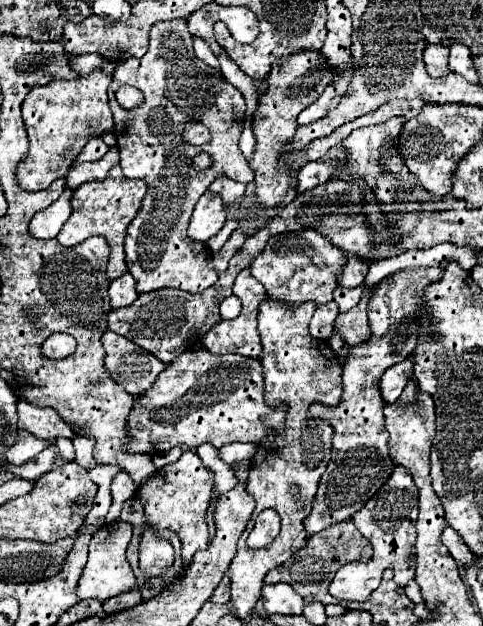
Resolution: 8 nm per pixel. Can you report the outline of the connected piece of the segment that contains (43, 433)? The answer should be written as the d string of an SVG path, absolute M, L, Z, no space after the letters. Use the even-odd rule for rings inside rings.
M23 399L17 403L19 409L19 429L27 429L39 439L73 437L73 431L61 423L59 415L51 407L35 407Z

